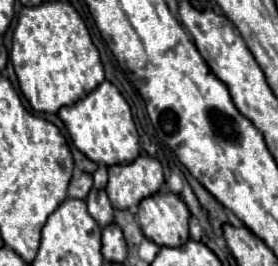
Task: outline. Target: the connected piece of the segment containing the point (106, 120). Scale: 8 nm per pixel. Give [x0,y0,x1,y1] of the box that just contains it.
[58,81,140,167]

